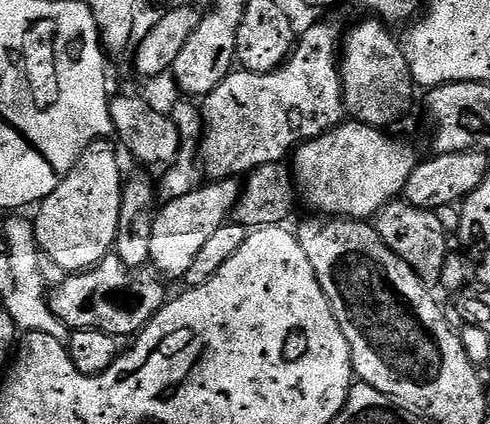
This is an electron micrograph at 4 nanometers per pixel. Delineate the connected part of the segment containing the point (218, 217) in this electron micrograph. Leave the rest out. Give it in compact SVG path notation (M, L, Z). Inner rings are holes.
M238 180L211 181L164 204L154 214L152 223L149 257L150 264L155 265L154 272L162 275L168 282L182 282L193 264L193 259L197 259L201 247L205 247L205 242L216 233L217 227L228 224L229 218L235 212L235 204L239 202L240 192Z

